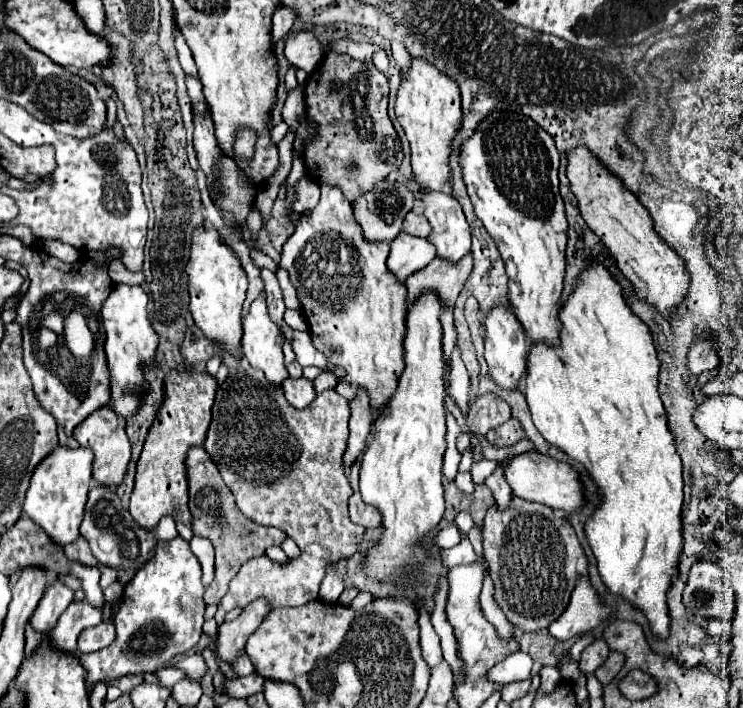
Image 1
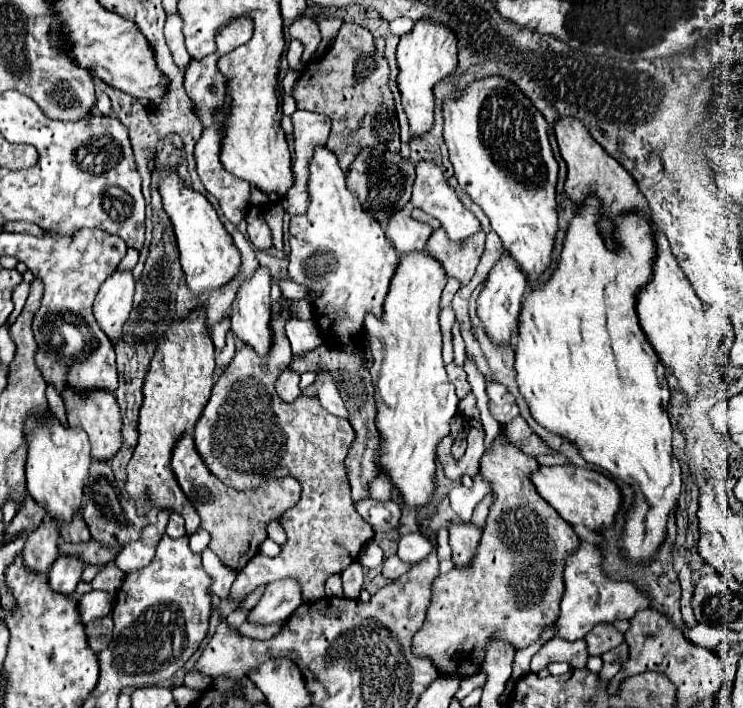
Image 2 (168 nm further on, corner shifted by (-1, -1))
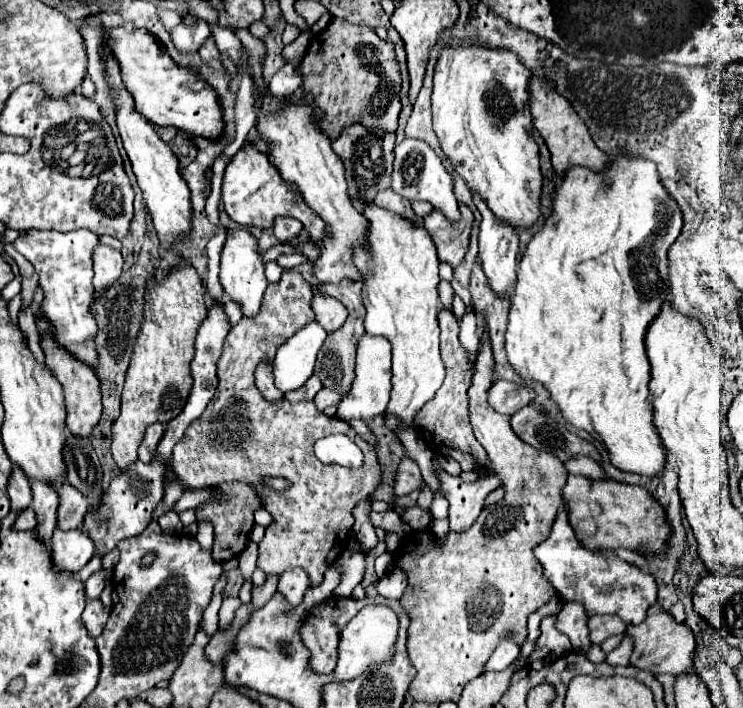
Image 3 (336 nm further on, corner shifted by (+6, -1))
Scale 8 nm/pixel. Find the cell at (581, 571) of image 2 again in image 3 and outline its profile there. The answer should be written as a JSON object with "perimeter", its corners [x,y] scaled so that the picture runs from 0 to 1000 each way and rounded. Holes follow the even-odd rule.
{"perimeter":[[[758,716],[758,722],[750,727],[750,736],[744,739],[742,756],[720,775],[720,787],[731,798],[731,815],[750,832],[750,840],[758,852],[782,852],[793,871],[803,866],[820,866],[836,869],[844,883],[863,880],[871,860],[884,852],[884,823],[879,812],[868,809],[857,798],[836,792],[822,778],[806,778],[803,790],[803,778],[790,775],[774,758],[760,725],[763,719]]]}

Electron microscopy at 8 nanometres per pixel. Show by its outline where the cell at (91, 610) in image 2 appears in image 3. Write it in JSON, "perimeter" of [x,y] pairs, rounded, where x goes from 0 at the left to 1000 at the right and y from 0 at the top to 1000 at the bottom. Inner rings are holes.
{"perimeter":[[[136,806],[136,809],[128,809],[117,818],[114,823],[114,840],[117,846],[136,846],[136,835],[141,829],[141,818],[147,815],[149,809],[147,806]]]}

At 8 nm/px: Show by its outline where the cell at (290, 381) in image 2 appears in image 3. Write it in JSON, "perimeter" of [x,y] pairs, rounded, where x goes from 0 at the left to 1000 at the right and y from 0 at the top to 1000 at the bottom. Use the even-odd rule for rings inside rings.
{"perimeter":[[[349,516],[346,527],[343,527],[343,538],[346,538],[346,547],[351,552],[351,558],[365,566],[365,569],[373,569],[381,555],[370,547],[370,535],[367,535],[367,518],[365,516]]]}

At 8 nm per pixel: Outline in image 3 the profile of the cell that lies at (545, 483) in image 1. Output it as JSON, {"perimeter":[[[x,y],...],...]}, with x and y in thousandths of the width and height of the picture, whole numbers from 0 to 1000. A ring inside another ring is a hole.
{"perimeter":[[[766,671],[758,688],[758,708],[766,719],[766,739],[779,764],[795,775],[873,775],[890,778],[900,742],[890,713],[860,685],[841,685],[825,677],[790,677],[785,671]]]}

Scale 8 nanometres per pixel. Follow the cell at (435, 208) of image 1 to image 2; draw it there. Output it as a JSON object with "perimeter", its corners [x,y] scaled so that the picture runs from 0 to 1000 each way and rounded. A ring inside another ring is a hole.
{"perimeter":[[[563,227],[560,230],[560,253],[555,261],[555,290],[573,298],[576,304],[592,309],[598,326],[603,329],[603,335],[608,340],[624,340],[627,335],[638,332],[641,323],[646,323],[646,312],[635,304],[635,298],[630,298],[622,284],[616,281],[616,275],[611,273],[611,267],[603,261],[595,239],[581,230],[581,227]]]}

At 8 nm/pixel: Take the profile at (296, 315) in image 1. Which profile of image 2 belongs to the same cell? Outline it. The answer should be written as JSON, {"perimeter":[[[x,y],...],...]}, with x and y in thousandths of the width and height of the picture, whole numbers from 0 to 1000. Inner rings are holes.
{"perimeter":[[[390,451],[385,456],[385,473],[388,473],[388,482],[393,487],[393,501],[396,504],[404,504],[415,496],[423,496],[436,484],[425,453]]]}

